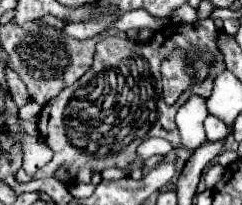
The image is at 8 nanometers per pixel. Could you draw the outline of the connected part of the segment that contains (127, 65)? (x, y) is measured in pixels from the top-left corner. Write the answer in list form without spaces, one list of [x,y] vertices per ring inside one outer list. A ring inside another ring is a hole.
[[[212,19],[196,21],[194,25],[162,27],[146,43],[132,43],[130,39],[118,39],[112,35],[106,37],[108,39],[100,39],[96,43],[94,63],[86,71],[86,75],[82,75],[78,83],[62,89],[56,99],[44,105],[40,113],[38,129],[46,145],[54,151],[54,159],[42,169],[38,169],[34,177],[26,175],[24,169],[20,169],[16,173],[16,181],[28,183],[40,177],[54,177],[58,167],[66,167],[74,183],[90,183],[92,175],[100,173],[106,167],[118,167],[128,175],[130,165],[136,159],[136,149],[144,139],[162,137],[168,139],[172,147],[180,143],[174,117],[182,103],[178,99],[176,105],[168,107],[160,91],[158,65],[168,57],[168,51],[174,51],[176,47],[184,51],[194,51],[198,47],[214,53],[216,65],[212,67],[210,77],[202,85],[188,89],[190,93],[200,95],[204,99],[208,99],[212,93],[214,75],[226,69],[222,53],[216,45],[218,29]]]

